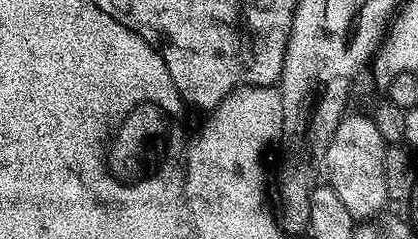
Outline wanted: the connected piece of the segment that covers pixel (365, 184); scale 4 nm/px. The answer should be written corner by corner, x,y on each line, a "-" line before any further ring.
371,115
367,117
344,116
325,146
326,180
333,187
333,191
337,191
341,203
345,203
349,215
353,215
357,223
378,218
386,210
383,208
388,208
385,187
385,155
388,148
389,143
383,138
381,131
377,131
377,123

